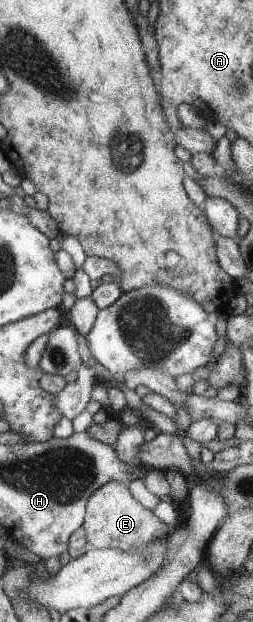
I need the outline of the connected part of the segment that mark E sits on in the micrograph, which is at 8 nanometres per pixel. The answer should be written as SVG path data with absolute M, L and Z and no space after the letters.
M113 480L101 486L90 497L87 504L87 515L83 527L87 532L89 544L96 549L116 548L129 549L138 544L145 547L164 535L170 534L172 527L164 524L154 512L142 506L130 492L128 483Z

